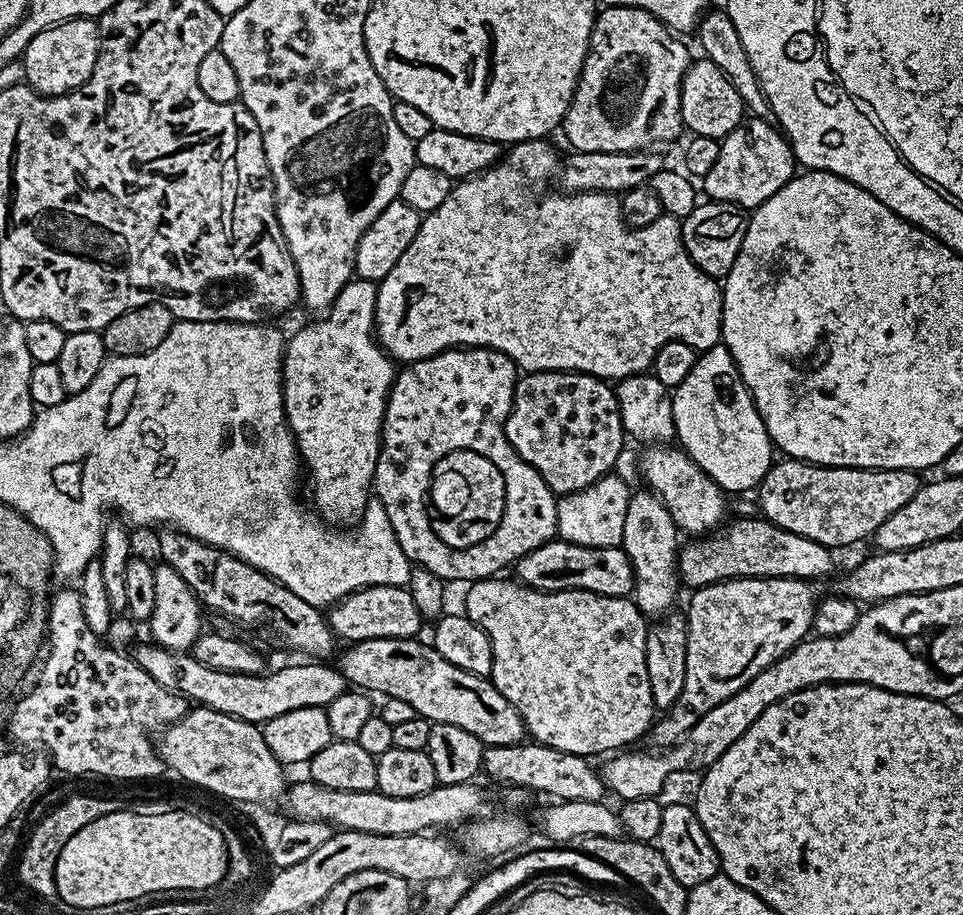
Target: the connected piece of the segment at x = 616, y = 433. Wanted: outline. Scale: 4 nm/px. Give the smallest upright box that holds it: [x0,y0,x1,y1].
[504,372,626,494]

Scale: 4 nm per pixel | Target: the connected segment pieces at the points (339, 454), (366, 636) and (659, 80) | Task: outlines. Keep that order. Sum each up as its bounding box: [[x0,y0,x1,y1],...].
[[284,280,394,526],[326,584,422,641],[562,7,690,152]]

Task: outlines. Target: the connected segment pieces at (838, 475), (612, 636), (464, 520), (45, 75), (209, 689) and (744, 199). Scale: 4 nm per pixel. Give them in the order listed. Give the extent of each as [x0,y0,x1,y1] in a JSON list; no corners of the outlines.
[[758,458,922,550],[463,578,654,758],[429,451,505,549],[22,17,99,96],[134,642,346,726],[702,118,794,210]]

